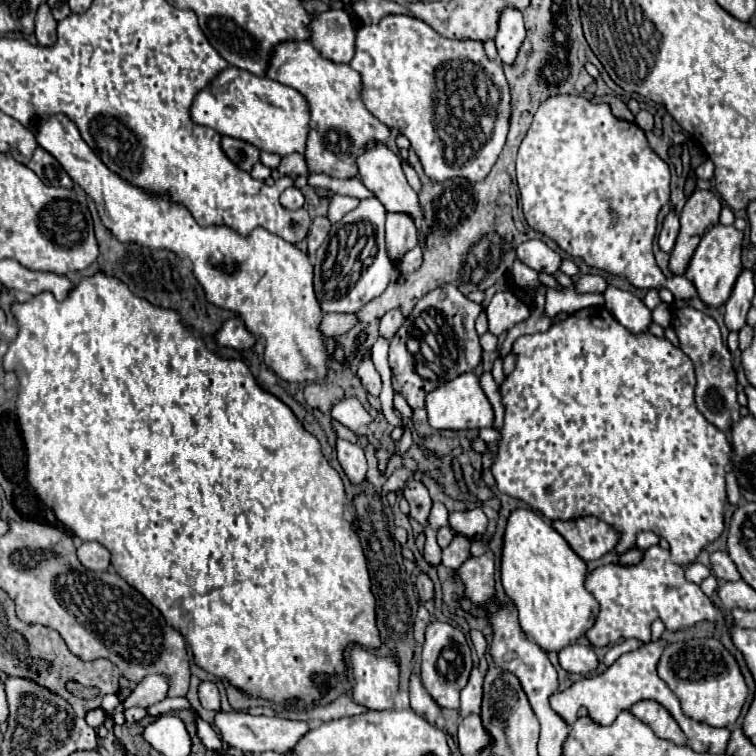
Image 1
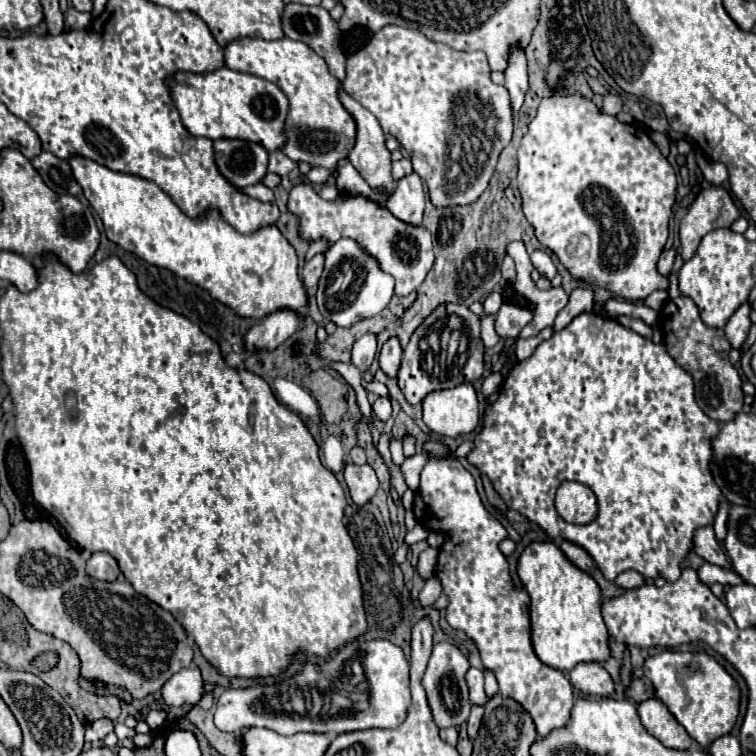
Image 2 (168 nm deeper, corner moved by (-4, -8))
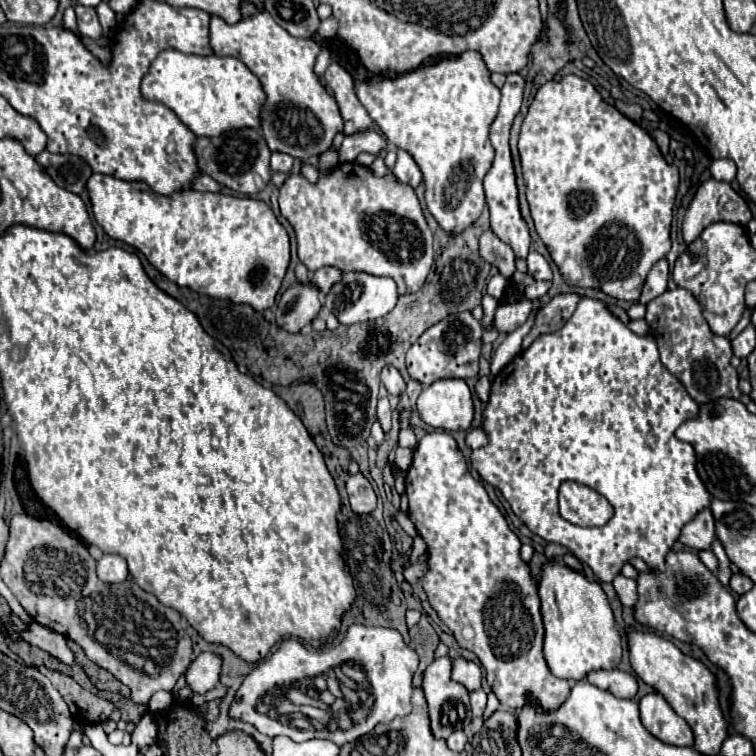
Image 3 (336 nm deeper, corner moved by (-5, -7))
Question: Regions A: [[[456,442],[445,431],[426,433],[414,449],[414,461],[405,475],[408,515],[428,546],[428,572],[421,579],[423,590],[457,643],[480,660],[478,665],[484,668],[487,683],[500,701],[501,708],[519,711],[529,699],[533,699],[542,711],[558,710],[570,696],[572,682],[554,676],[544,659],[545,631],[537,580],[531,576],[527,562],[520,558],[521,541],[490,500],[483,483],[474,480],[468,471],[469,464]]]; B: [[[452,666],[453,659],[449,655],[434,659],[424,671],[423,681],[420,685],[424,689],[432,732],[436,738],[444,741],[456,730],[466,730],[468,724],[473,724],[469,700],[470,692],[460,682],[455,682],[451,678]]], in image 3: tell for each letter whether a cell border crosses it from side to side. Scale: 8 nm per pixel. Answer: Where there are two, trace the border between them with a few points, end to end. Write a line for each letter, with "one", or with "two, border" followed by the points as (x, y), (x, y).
A: one
B: one

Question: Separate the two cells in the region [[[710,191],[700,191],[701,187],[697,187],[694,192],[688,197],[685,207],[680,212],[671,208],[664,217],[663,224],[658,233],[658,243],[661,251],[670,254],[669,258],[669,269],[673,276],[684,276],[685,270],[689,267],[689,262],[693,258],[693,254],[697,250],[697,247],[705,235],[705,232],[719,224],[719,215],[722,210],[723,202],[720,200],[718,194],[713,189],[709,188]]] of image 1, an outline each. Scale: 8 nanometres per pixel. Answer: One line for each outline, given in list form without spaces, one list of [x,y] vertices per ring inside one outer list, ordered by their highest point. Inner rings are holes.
[[[697,187],[688,197],[685,207],[683,207],[683,210],[680,212],[680,231],[673,250],[670,251],[668,265],[673,276],[684,276],[685,270],[689,267],[689,262],[693,258],[693,254],[695,254],[705,232],[709,230],[710,227],[719,224],[719,215],[723,202],[713,189],[709,189],[710,191],[700,191],[701,187]]]
[[[673,207],[664,218],[662,222],[663,227],[661,227],[660,233],[658,233],[657,241],[660,250],[670,254],[680,231],[680,214],[677,209]]]

